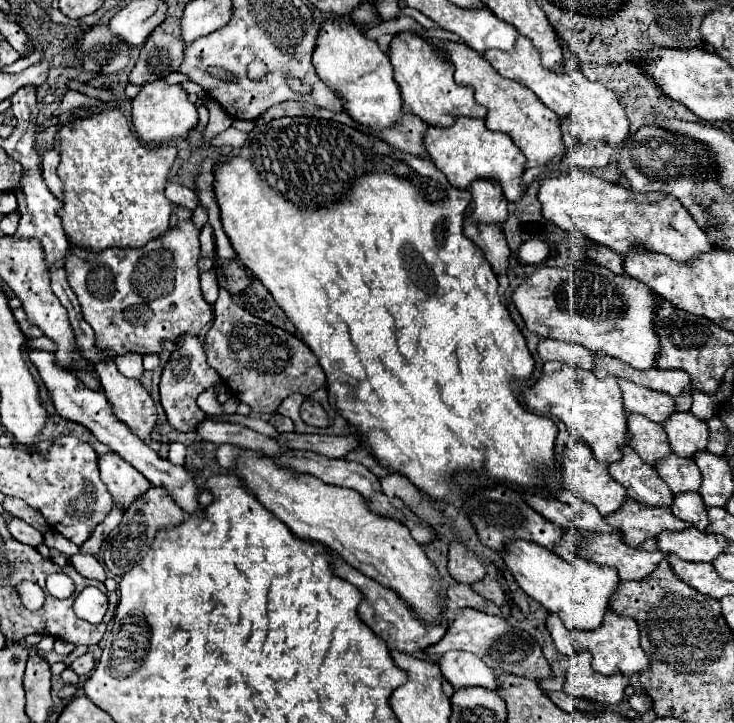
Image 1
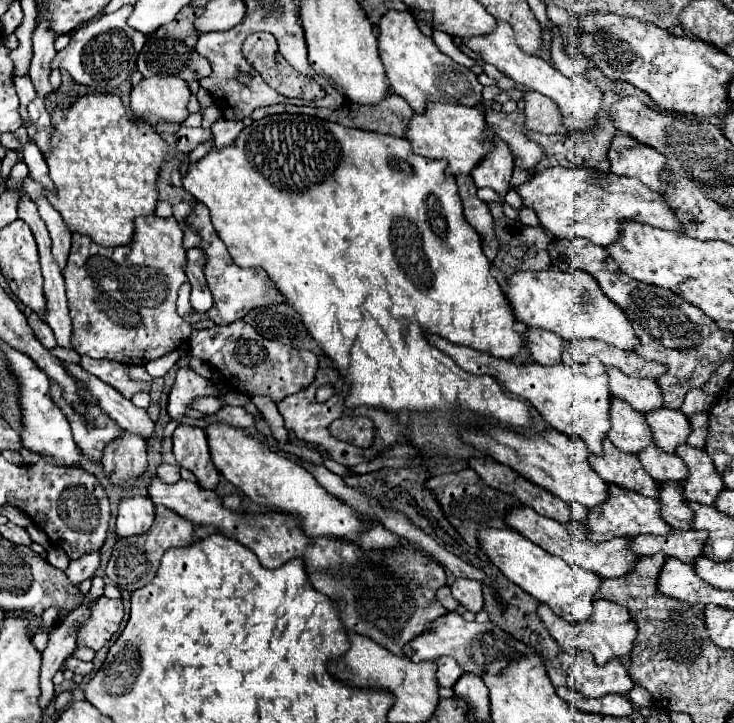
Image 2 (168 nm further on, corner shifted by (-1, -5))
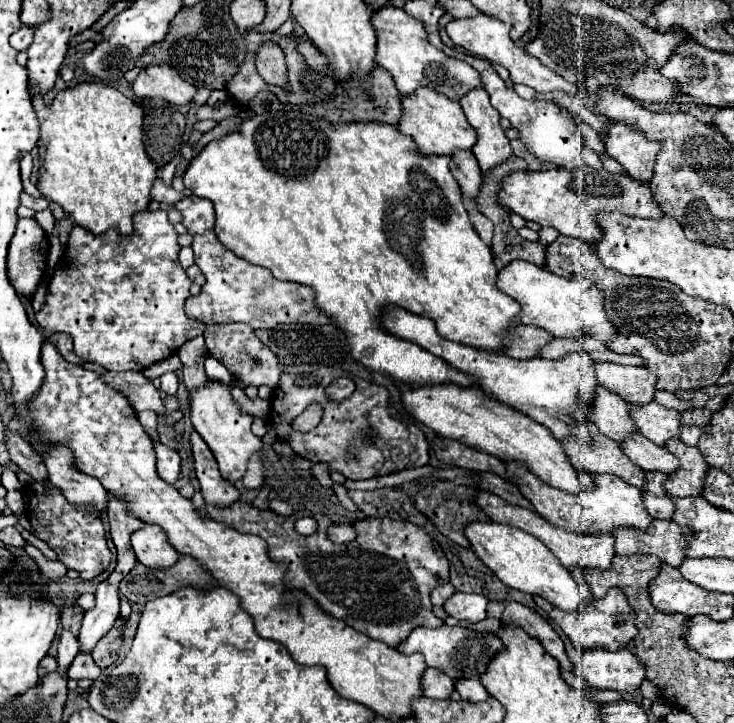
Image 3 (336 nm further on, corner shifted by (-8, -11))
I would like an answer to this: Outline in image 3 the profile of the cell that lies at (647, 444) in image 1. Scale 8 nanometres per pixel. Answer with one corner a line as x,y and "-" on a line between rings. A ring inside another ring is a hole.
603,386
597,388
597,394
593,400
591,422
601,430
601,434
605,434
607,438
619,444
627,436
637,432
637,426
633,426
633,418
629,416
627,402

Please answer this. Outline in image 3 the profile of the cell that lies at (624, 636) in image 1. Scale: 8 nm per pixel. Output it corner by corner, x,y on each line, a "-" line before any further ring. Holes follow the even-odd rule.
611,588
609,596
605,596
601,600
593,600
589,606
581,608
579,612
561,612
559,608
549,604
541,596
535,596
535,604
539,608
543,608
549,614
549,618
573,640
573,644
579,652
587,652
593,648
615,652
619,648
625,648
637,636
635,610
629,606
625,594
619,588

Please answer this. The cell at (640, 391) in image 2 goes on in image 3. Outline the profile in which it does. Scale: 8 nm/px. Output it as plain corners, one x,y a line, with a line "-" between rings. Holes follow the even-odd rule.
597,362
595,374
601,386
619,394
627,404
649,404
657,392
657,376
647,368

